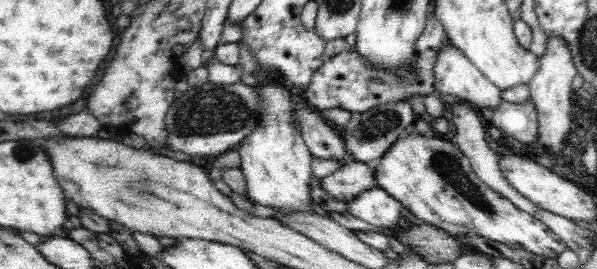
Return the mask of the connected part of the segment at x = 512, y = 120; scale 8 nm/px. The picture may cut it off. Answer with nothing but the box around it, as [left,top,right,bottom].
[490,95,538,145]

